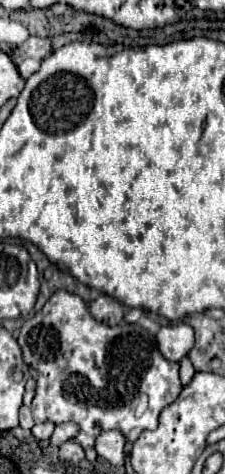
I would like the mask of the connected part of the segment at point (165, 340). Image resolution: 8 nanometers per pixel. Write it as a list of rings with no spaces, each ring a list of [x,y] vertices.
[[[171,323],[163,325],[157,333],[157,345],[159,351],[167,361],[181,361],[193,347],[193,327],[187,323]]]

